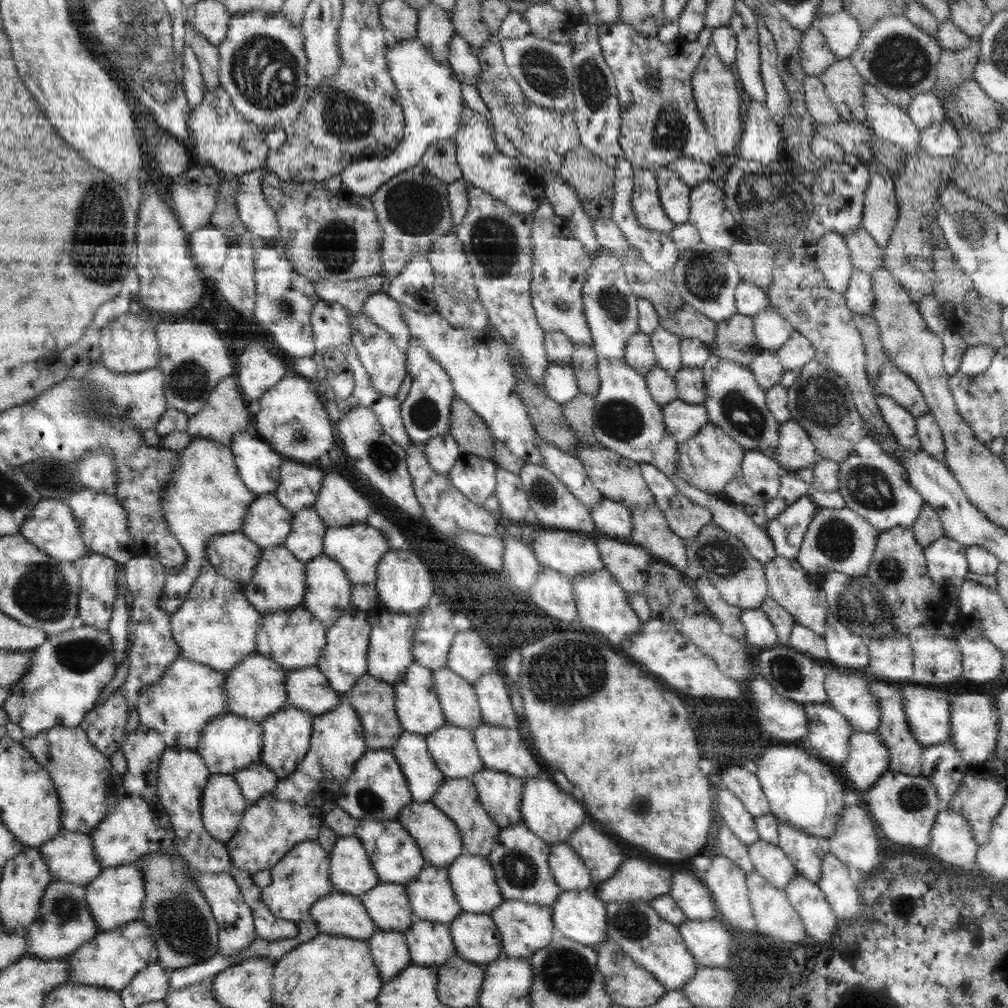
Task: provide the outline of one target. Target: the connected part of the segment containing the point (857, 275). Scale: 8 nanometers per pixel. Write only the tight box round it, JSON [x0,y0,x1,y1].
[845,269,874,315]

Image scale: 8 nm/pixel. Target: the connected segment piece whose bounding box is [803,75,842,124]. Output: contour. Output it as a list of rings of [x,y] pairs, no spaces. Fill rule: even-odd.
[[[807,75],[804,79],[803,91],[807,111],[819,124],[836,124],[841,116],[834,103],[828,98],[825,86],[819,77]]]

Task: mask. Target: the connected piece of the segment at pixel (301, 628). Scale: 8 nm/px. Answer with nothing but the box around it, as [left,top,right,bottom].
[256,609,326,672]

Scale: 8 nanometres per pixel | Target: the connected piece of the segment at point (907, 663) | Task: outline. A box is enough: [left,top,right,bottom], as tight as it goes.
[867,630,913,685]

